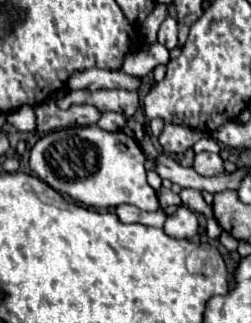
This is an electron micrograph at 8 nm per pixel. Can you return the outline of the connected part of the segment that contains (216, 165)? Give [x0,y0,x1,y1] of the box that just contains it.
[193,152,223,176]

